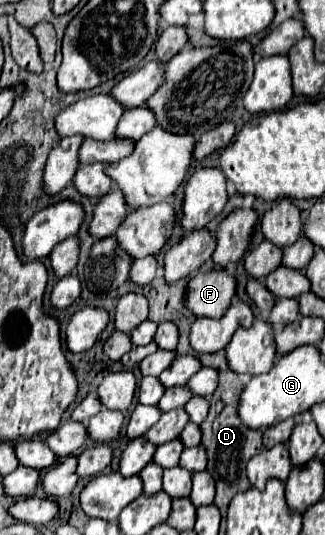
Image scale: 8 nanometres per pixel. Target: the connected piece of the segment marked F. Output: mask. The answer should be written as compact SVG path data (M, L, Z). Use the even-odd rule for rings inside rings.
M214 268L210 272L198 272L190 278L186 290L188 310L196 316L220 318L226 314L236 294L236 276L226 268Z

